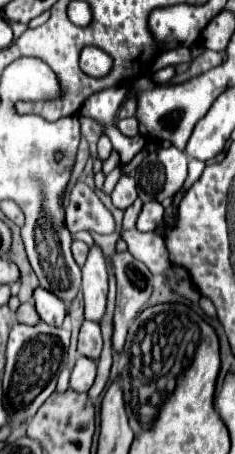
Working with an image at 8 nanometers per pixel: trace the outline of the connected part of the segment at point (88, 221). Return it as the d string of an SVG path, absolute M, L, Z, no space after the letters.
M81 180L71 188L69 204L65 206L65 226L71 234L79 230L97 234L115 232L115 220L111 212L101 204L95 190Z

